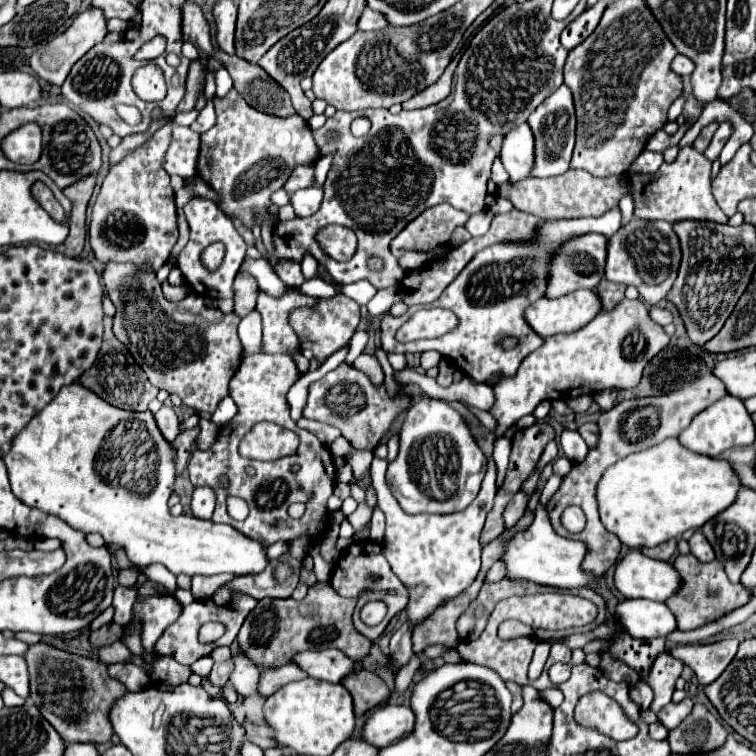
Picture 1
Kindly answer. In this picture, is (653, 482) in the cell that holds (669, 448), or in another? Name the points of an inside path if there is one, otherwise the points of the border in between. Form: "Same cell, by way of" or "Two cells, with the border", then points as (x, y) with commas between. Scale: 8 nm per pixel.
Same cell, by way of (665, 465)

